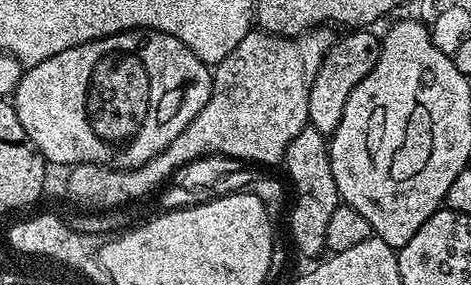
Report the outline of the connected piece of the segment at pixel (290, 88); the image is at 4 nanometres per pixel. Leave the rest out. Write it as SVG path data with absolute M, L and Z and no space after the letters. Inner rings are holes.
M323 25L302 35L287 37L267 35L261 29L250 30L244 41L213 68L214 90L208 105L196 113L188 129L184 129L168 149L152 157L152 161L127 171L95 163L76 164L69 168L67 175L70 176L66 179L66 191L71 201L90 211L110 211L113 207L134 203L155 190L154 195L178 167L206 155L223 155L246 165L281 164L292 137L308 125L308 93L336 38L335 32L330 31L333 30Z

